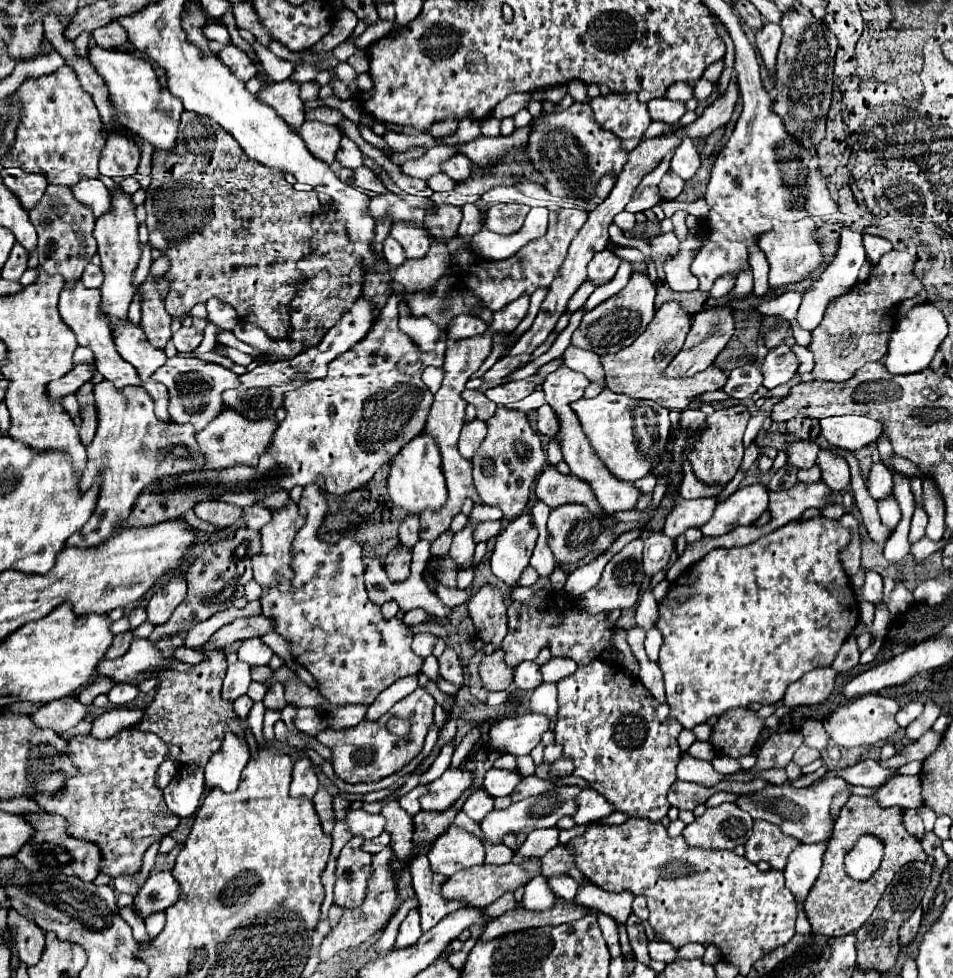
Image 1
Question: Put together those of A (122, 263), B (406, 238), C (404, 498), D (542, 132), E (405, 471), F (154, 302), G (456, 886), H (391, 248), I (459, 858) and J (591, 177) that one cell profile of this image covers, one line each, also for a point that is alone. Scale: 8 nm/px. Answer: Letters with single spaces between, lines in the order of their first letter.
A
B
C E
D J
F
G
H
I

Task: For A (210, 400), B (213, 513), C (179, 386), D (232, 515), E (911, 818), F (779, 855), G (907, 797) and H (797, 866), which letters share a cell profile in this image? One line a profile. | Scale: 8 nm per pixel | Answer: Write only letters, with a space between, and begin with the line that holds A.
A C
B D
E
F
G
H

